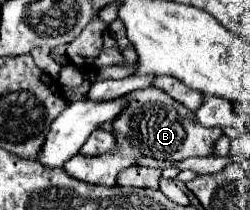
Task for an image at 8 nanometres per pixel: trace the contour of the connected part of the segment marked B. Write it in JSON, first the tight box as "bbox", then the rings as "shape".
{"bbox":[111,88,223,160],"shape":[[[143,88],[125,96],[125,108],[111,122],[113,132],[125,136],[133,148],[137,148],[143,156],[151,156],[157,160],[185,160],[191,156],[211,156],[215,142],[223,134],[219,128],[203,128],[195,122],[195,114],[173,100],[159,88]]]}

